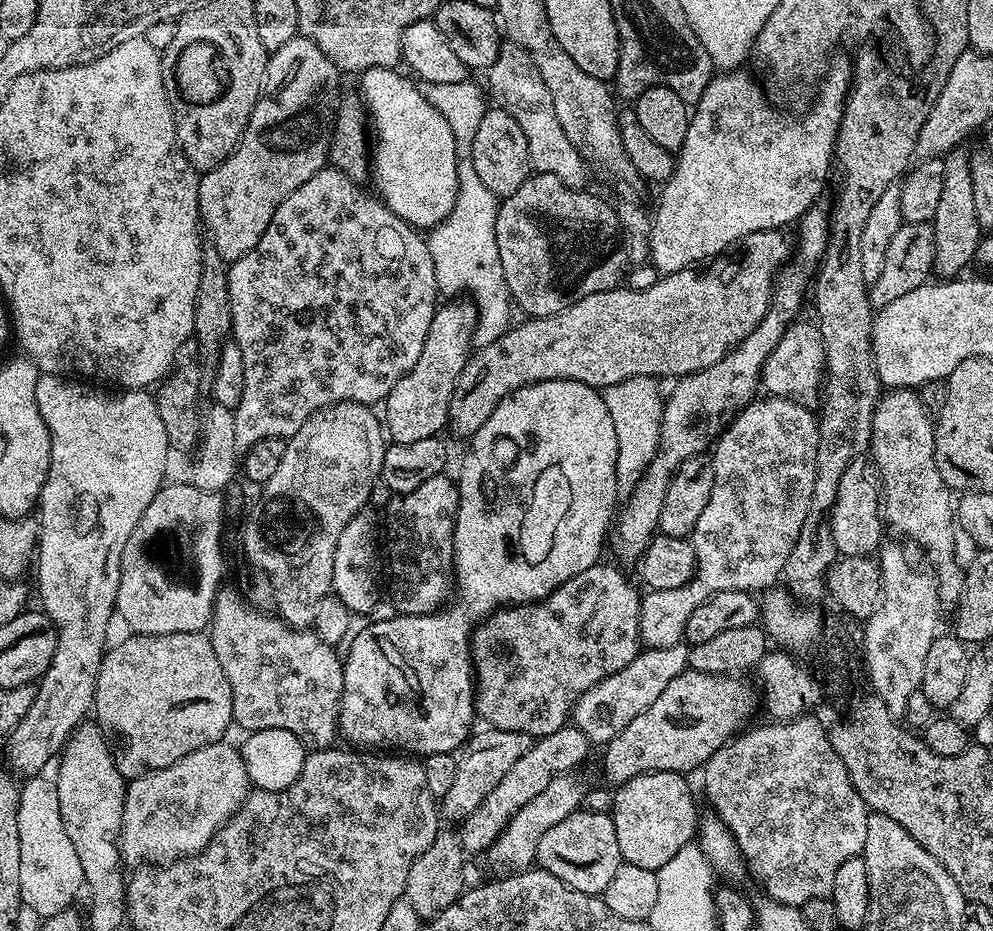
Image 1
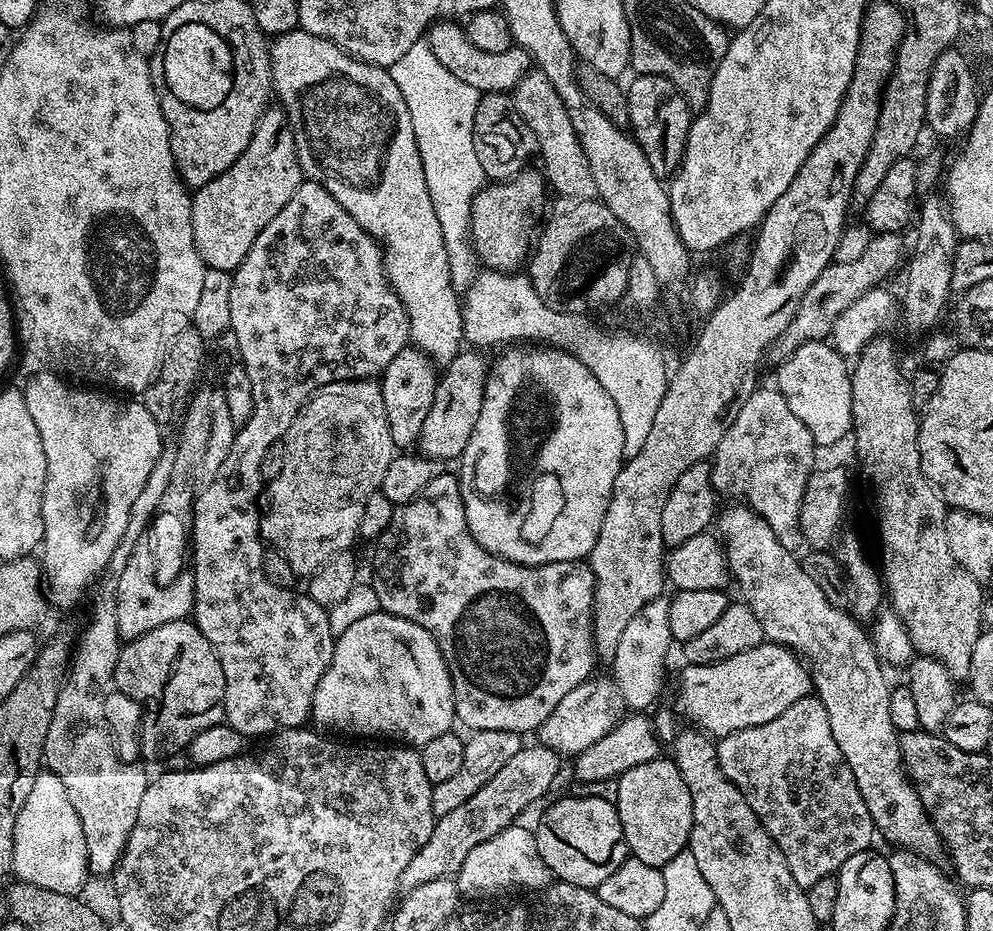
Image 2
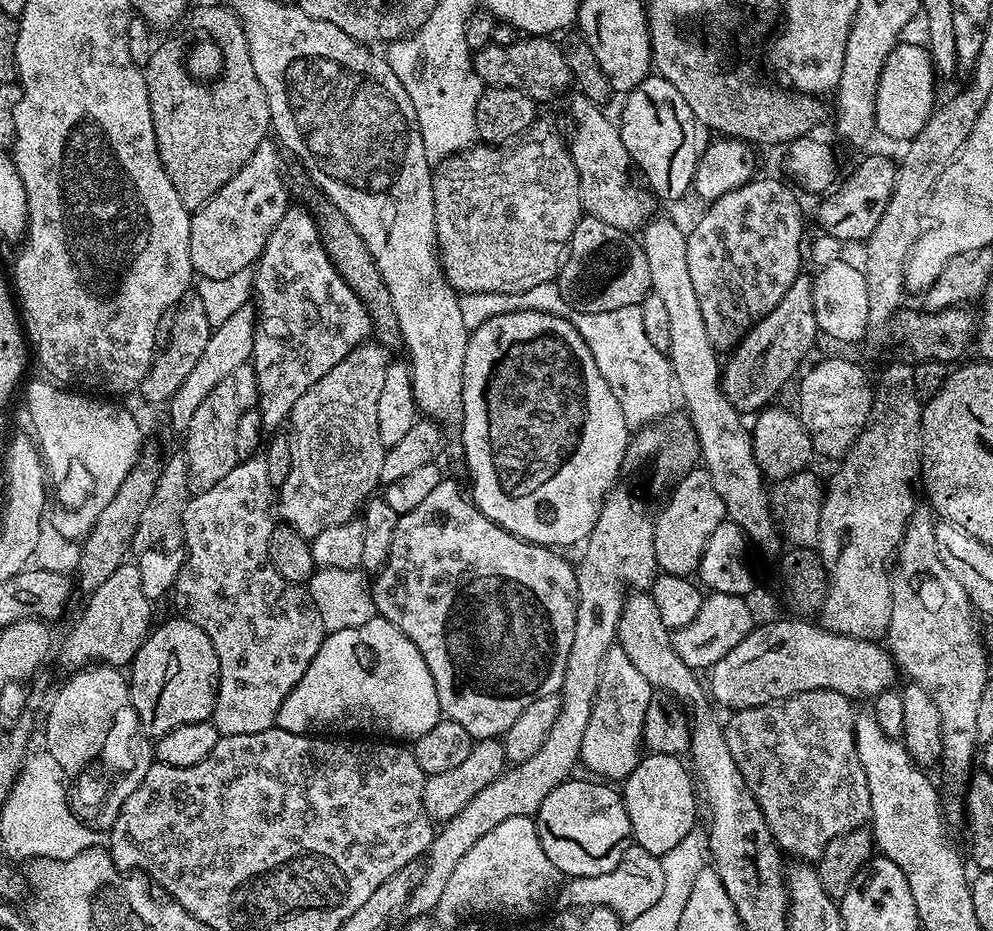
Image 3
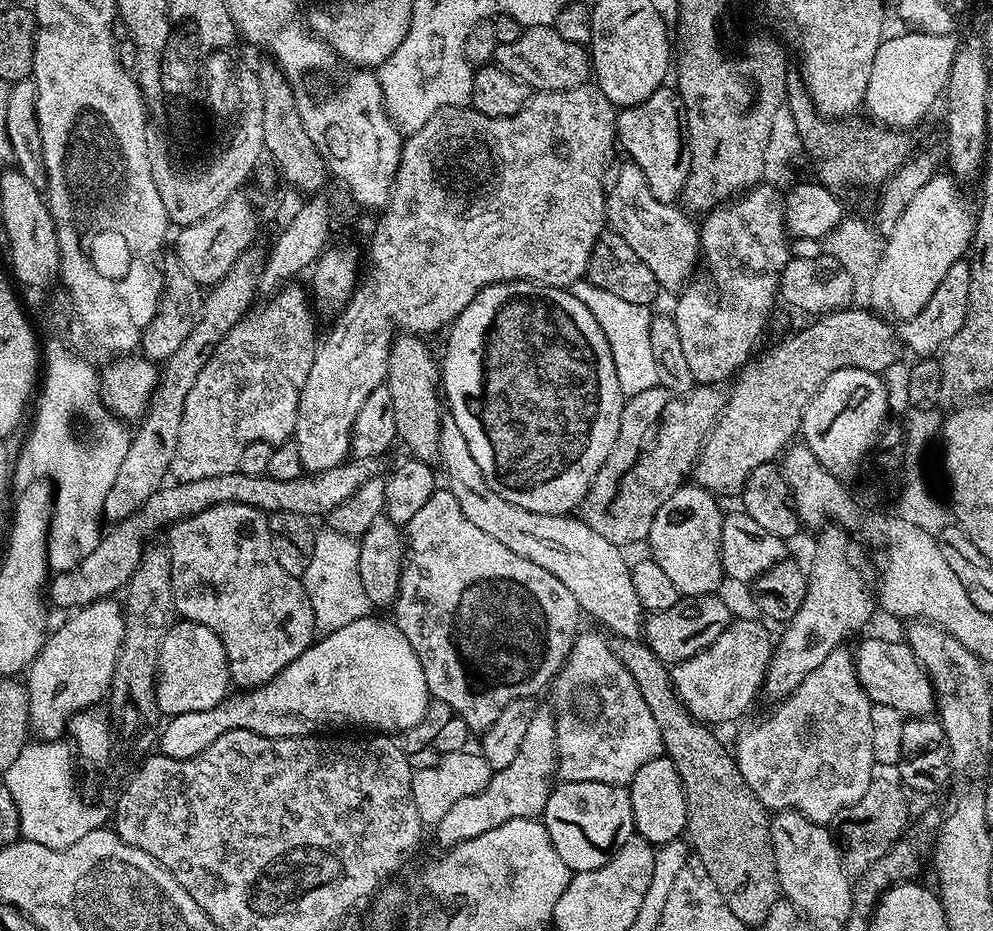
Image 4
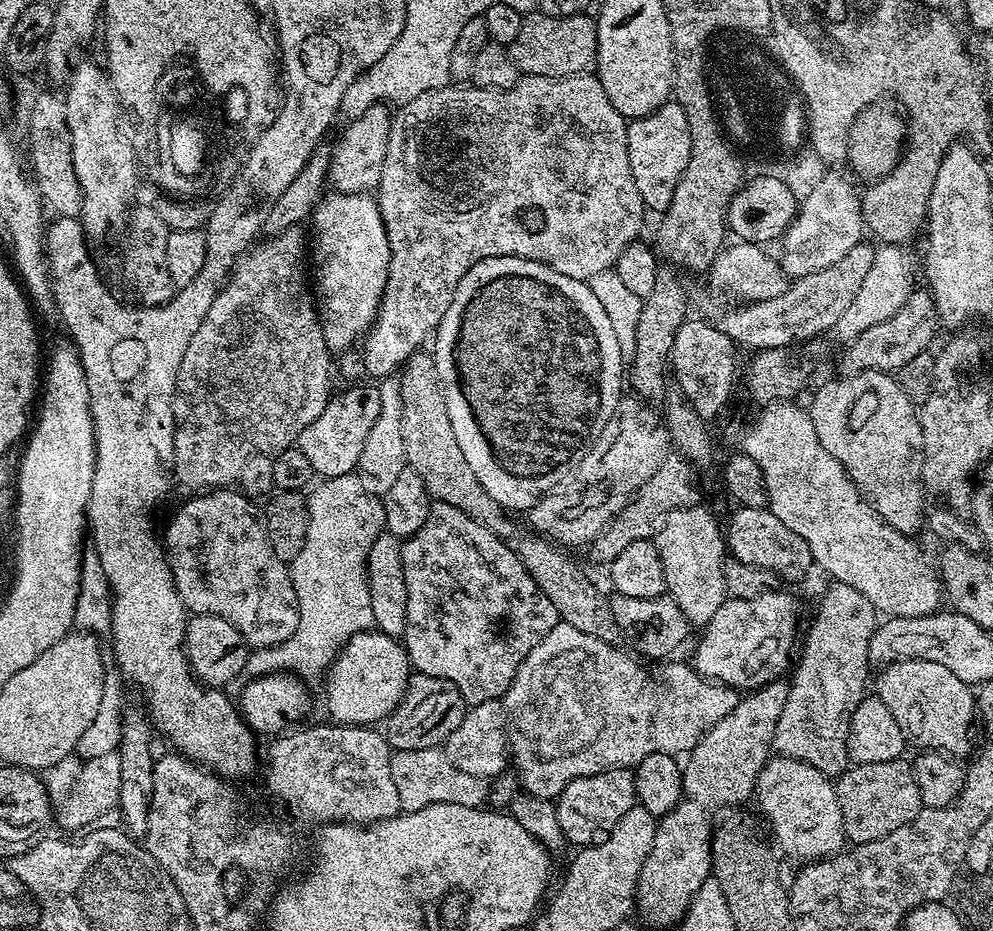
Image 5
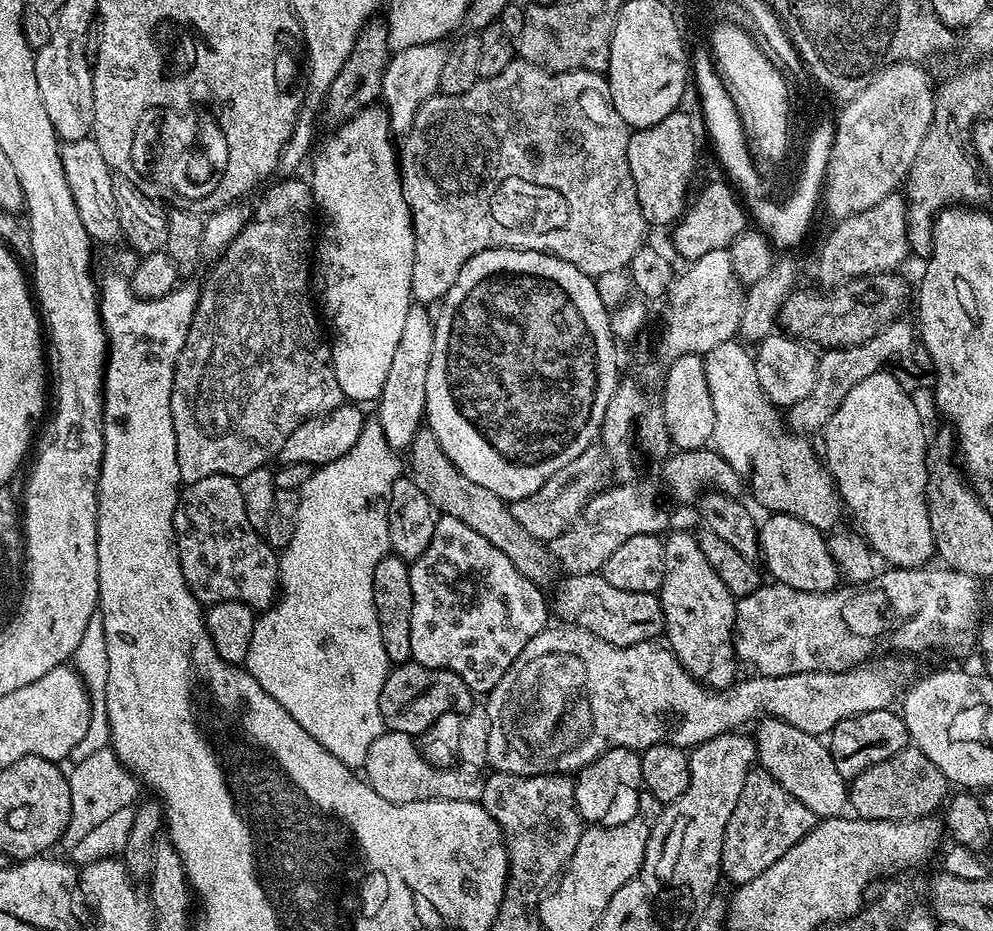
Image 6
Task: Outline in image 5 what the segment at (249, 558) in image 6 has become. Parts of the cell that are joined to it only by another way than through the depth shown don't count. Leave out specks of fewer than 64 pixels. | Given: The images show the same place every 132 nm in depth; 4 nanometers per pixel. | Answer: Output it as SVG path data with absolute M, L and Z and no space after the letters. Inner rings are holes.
M228 486L215 490L204 490L193 496L196 497L193 500L186 501L173 514L168 529L162 532L162 543L174 578L174 586L178 590L178 598L182 598L184 607L188 609L189 613L214 614L218 618L226 618L226 622L230 622L230 626L238 626L238 630L242 634L242 638L248 643L249 649L273 648L282 642L286 642L292 637L294 630L298 630L298 594L294 594L294 582L292 581L289 565L282 558L278 558L278 554L274 554L274 550L270 546L270 538L266 534L261 509L253 501L249 500L243 492L233 490Z

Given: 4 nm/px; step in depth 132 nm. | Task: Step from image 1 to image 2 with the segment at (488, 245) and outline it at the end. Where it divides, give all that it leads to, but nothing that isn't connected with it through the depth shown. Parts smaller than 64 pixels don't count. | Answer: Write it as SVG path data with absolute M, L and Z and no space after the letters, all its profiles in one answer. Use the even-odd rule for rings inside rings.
M426 42L410 46L390 69L402 98L406 98L406 110L410 110L410 122L414 122L414 138L418 154L422 158L422 170L426 178L426 190L430 190L430 202L442 228L446 254L450 262L452 285L467 290L478 273L478 257L472 250L472 203L486 187L482 162L474 150L474 114L482 93L466 82L458 82L430 50Z

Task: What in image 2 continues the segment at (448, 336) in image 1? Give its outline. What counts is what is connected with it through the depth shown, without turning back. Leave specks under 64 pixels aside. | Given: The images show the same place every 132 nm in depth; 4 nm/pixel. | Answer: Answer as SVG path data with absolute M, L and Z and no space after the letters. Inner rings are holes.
M415 346L398 350L398 355L379 377L382 402L386 406L386 422L390 426L390 438L396 443L397 449L407 449L404 448L407 444L415 445L419 441L422 422L426 422L426 413L434 403L437 379L437 365Z

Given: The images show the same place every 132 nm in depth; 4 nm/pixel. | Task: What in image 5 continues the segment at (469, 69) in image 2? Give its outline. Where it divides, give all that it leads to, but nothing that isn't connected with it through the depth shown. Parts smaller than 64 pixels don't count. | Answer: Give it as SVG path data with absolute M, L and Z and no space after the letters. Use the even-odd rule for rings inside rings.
M536 10L525 15L522 31L512 44L507 45L510 58L518 66L518 70L526 76L579 76L587 73L596 63L598 50L598 34L596 21L591 15L548 16Z

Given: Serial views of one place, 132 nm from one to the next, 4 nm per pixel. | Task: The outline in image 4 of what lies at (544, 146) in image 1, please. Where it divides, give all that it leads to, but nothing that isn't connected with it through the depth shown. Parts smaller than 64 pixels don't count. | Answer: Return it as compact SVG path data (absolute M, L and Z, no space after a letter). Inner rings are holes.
M624 162L617 170L616 177L613 180L611 177L606 188L604 211L611 231L626 238L634 254L638 254L638 258L650 266L661 289L679 289L689 279L687 276L695 270L696 260L698 264L701 259L697 225L692 225L693 217L676 204L658 202L658 198L654 198L646 186L646 174L642 174L636 164Z

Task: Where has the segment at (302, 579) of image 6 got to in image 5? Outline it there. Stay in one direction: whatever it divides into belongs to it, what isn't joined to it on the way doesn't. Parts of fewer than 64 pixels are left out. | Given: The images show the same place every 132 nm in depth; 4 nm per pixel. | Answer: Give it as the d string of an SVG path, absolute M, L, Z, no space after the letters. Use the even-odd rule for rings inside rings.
M356 474L324 478L319 483L308 496L306 542L298 558L290 561L294 594L298 594L298 630L294 630L292 637L278 646L249 651L243 671L245 677L268 676L271 672L291 672L293 676L301 678L323 677L344 649L344 644L350 642L354 634L369 631L373 627L374 611L370 608L367 584L367 556L375 540L385 531L381 497L369 491L365 481Z

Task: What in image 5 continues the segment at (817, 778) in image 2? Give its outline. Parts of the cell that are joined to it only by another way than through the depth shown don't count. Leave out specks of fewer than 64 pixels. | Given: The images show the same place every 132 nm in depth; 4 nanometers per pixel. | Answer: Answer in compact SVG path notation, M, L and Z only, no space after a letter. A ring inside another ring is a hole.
M837 582L829 585L816 608L816 621L808 628L804 649L801 652L799 649L796 677L791 677L786 706L782 706L782 718L778 718L772 746L779 755L806 762L823 776L835 778L850 767L850 718L854 718L858 702L864 700L864 687L870 684L868 647L878 613L870 598L858 594L854 586Z

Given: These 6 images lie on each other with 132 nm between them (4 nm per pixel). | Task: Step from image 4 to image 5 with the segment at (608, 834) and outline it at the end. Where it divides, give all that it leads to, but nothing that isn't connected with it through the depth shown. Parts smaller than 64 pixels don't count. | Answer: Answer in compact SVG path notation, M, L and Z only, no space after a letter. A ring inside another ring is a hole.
M607 768L605 772L571 780L556 800L556 813L565 839L575 846L587 846L612 831L630 810L636 795L635 773L629 768Z

